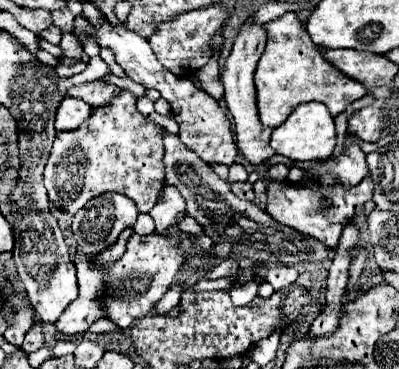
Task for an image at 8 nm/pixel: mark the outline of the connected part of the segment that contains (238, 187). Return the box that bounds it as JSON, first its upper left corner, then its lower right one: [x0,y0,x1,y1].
[231,182,255,200]

